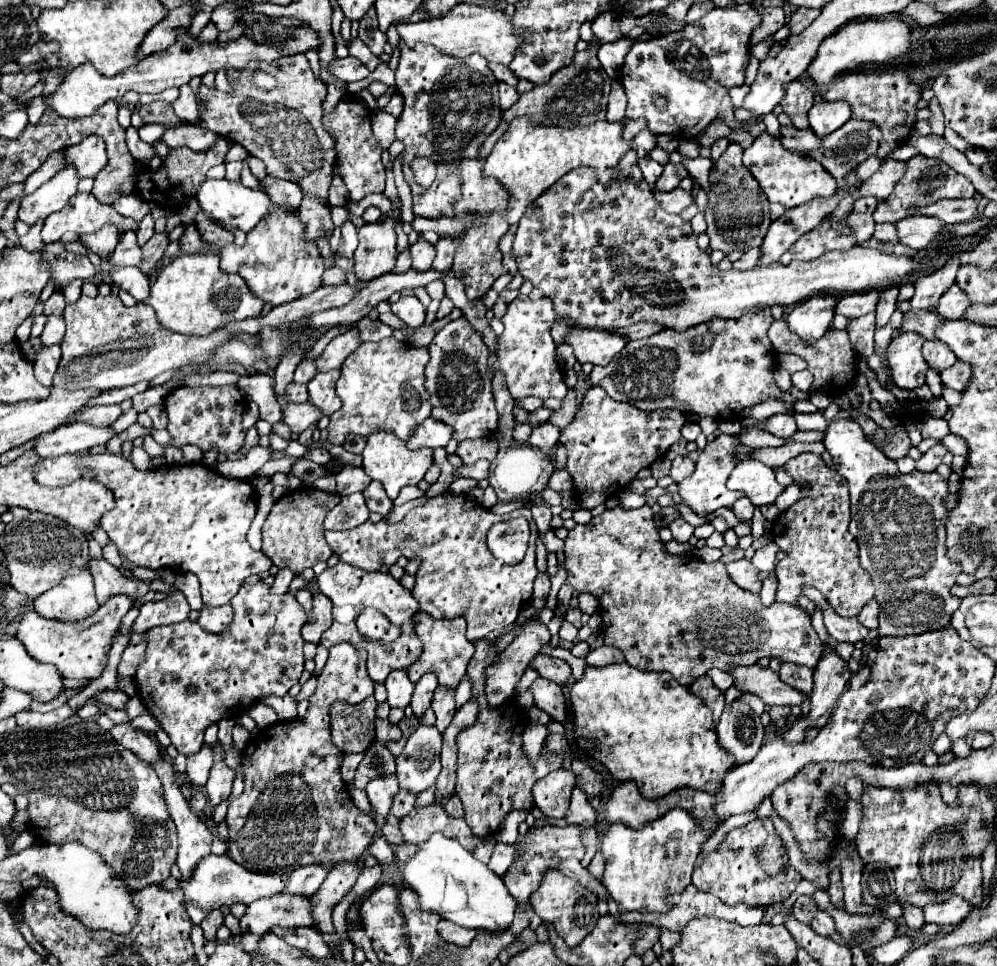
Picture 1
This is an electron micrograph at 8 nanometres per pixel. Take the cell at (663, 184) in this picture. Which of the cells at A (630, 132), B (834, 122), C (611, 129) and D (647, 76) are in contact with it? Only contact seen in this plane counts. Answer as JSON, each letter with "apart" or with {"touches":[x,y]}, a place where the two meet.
{"A":"apart","B":"apart","C":"apart","D":"apart"}

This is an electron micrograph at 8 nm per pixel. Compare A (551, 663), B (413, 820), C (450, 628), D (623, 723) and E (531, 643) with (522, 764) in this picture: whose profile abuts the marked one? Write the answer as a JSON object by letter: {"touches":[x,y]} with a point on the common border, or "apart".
{"A":"apart","B":{"touches":[471,829]},"C":{"touches":[470,658]},"D":"apart","E":{"touches":[485,685]}}

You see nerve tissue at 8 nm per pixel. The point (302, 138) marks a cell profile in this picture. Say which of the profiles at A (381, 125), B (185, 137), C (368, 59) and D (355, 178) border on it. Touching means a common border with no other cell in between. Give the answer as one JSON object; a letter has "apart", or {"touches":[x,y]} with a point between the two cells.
{"A":"apart","B":{"touches":[210,130]},"C":"apart","D":{"touches":[331,137]}}

